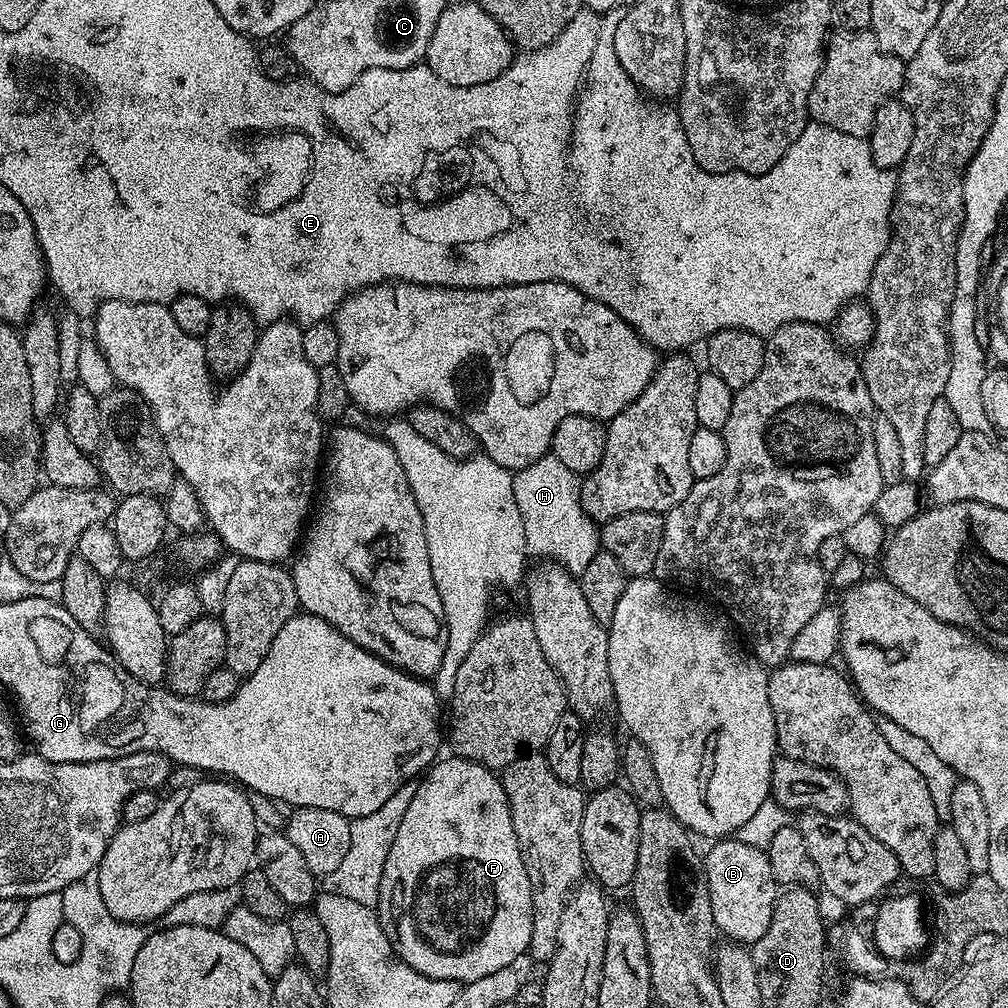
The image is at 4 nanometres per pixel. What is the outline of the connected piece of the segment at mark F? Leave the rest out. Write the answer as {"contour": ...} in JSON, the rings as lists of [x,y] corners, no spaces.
{"contour":[[[455,754],[449,757],[449,760],[437,759],[423,773],[417,786],[417,793],[411,799],[406,814],[403,815],[402,824],[394,837],[389,854],[386,855],[383,867],[378,915],[386,938],[390,938],[392,949],[400,955],[402,962],[406,962],[406,966],[418,970],[418,974],[426,974],[426,978],[457,980],[463,986],[478,978],[486,978],[486,974],[494,974],[494,970],[502,970],[502,966],[514,962],[514,958],[528,952],[532,933],[532,887],[526,874],[526,866],[522,862],[518,838],[514,834],[514,822],[510,818],[510,806],[501,777],[493,769],[473,760],[464,760]]]}

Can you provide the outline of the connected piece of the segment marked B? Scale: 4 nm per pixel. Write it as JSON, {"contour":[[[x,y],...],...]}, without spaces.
{"contour":[[[721,838],[711,847],[703,861],[716,931],[729,941],[751,946],[766,934],[776,905],[778,885],[774,870],[770,870],[770,858],[765,849],[746,845],[735,838]]]}

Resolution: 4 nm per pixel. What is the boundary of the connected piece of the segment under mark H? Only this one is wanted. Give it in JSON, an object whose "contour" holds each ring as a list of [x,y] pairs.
{"contour":[[[551,454],[538,458],[530,466],[519,469],[514,476],[514,494],[526,530],[526,542],[533,557],[545,556],[570,575],[579,578],[582,570],[590,566],[600,547],[600,528],[582,510],[580,501],[581,477]]]}

